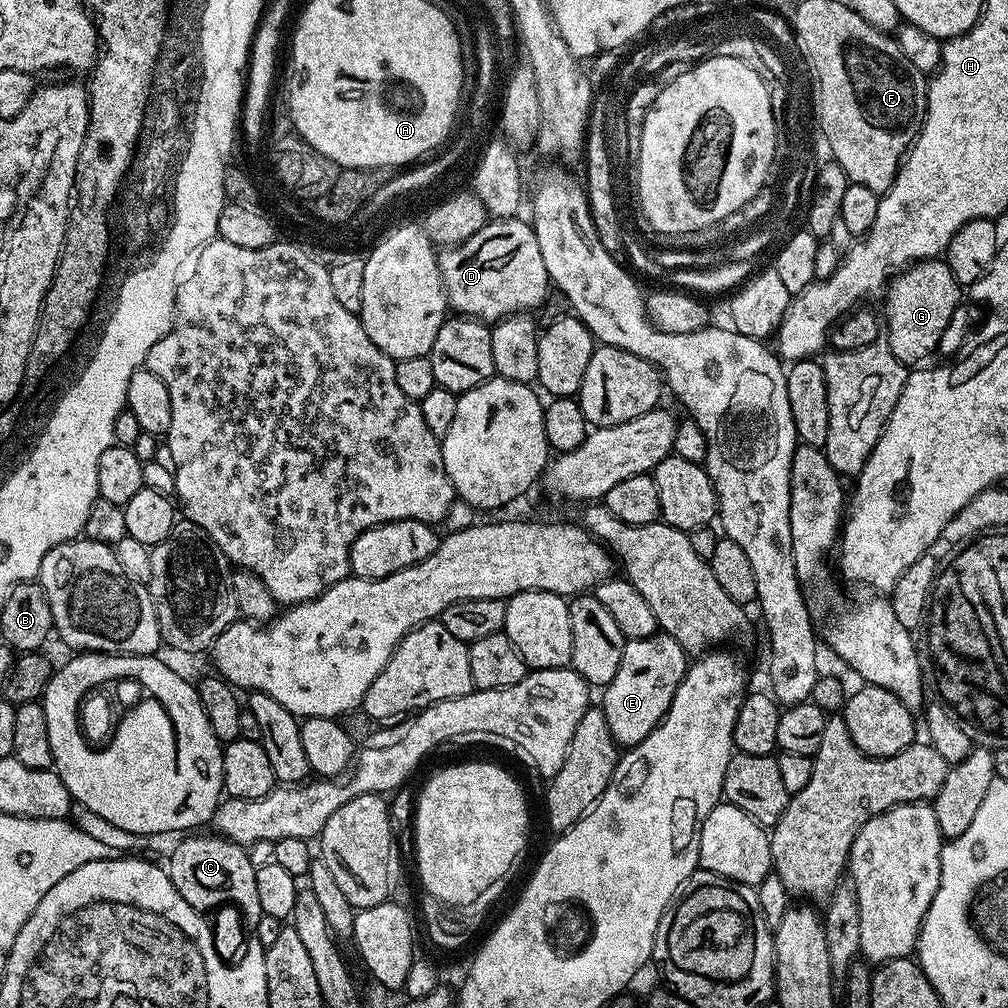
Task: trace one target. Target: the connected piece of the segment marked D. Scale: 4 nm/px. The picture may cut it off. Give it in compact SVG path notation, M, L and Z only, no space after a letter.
M492 218L487 224L482 226L482 230L478 230L478 234L474 234L464 244L457 244L449 247L447 250L439 253L440 271L444 277L444 290L448 294L448 303L461 316L470 316L474 320L483 320L485 322L499 322L505 320L508 316L527 313L528 308L536 308L548 296L548 288L550 289L550 281L548 271L546 270L546 262L542 262L542 250L538 250L538 238L536 237L536 229L532 227L527 219L521 218Z

